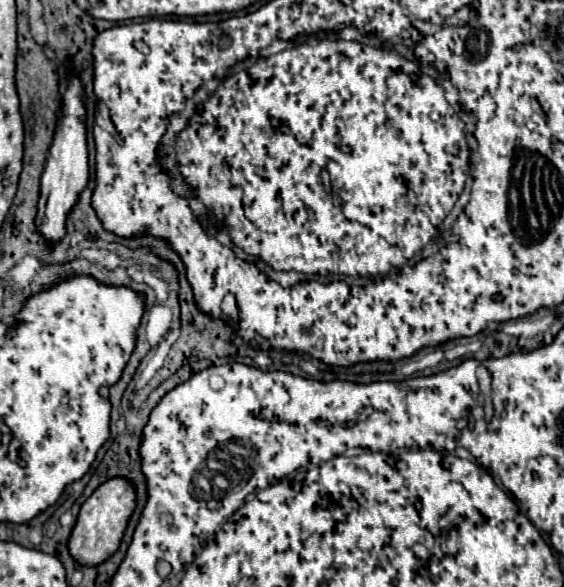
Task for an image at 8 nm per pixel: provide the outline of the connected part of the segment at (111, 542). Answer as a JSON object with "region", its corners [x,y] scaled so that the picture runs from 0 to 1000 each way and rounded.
{"region":[[[197,814],[179,825],[144,862],[137,893],[122,913],[122,944],[140,964],[172,964],[186,957],[207,934],[239,865],[239,842],[222,814]]]}

